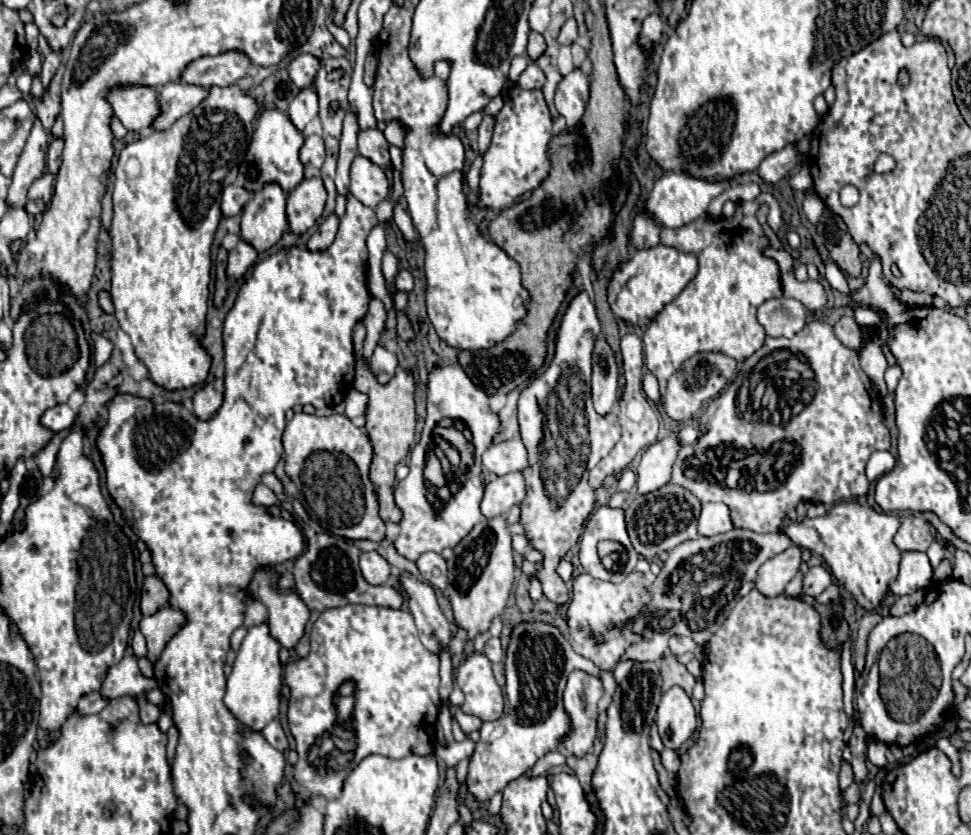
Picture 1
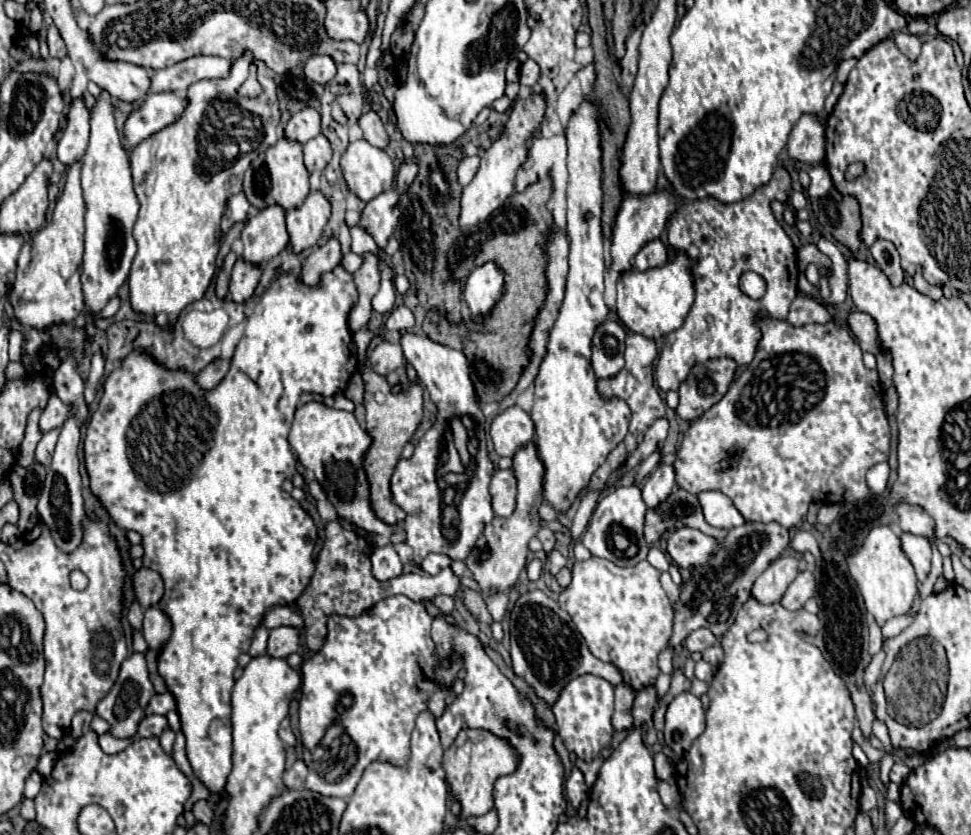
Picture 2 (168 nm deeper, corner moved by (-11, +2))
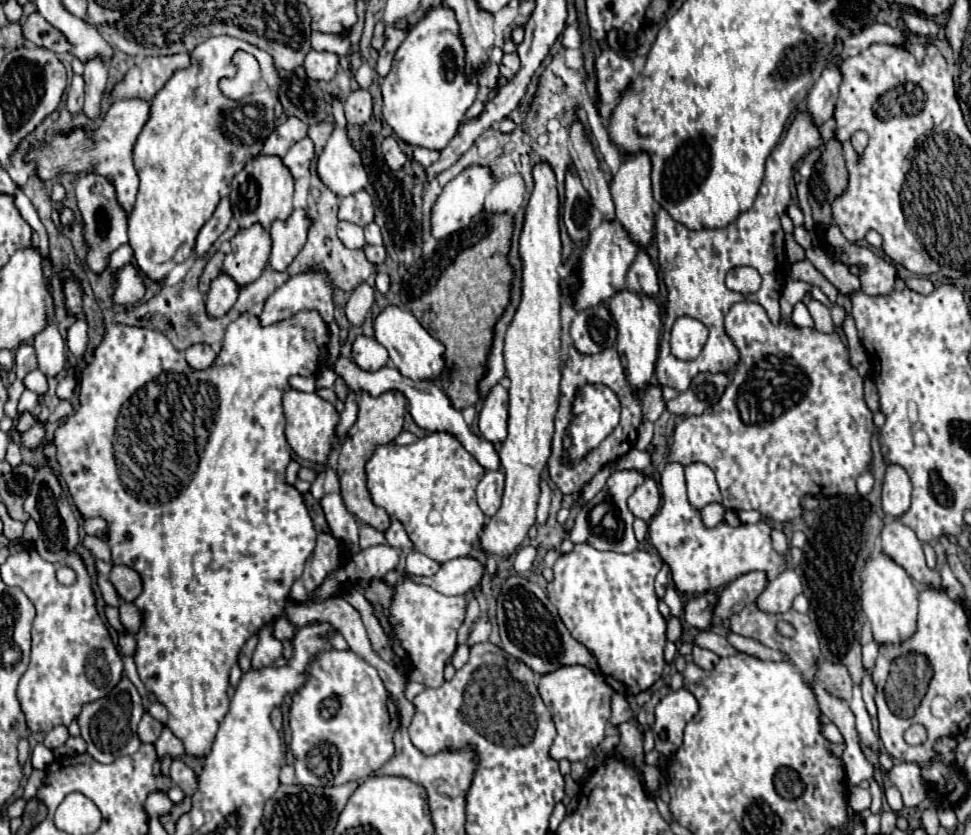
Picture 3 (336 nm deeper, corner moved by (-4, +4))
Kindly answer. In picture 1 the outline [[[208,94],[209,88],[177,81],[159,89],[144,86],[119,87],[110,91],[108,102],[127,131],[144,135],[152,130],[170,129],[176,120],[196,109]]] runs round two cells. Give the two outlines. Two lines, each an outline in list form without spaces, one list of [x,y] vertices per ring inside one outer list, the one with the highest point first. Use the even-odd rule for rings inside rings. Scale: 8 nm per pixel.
[[[177,81],[159,88],[161,114],[153,124],[153,130],[170,129],[176,120],[188,115],[208,97],[209,88]]]
[[[144,86],[119,87],[110,91],[108,102],[127,131],[149,133],[161,114],[159,90]]]

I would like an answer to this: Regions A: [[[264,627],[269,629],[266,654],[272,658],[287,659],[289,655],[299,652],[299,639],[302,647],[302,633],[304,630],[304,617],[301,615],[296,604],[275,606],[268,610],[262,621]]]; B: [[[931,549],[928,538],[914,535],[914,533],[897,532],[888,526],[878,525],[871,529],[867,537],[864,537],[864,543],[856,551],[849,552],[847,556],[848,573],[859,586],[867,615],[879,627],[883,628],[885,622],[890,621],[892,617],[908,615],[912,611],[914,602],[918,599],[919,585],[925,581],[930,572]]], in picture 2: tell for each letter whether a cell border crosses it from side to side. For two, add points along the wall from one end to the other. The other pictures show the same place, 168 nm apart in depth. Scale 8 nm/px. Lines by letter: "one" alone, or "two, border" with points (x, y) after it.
A: two, border (269, 629), (288, 625), (296, 628), (301, 633)
B: two, border (899, 532), (900, 548), (912, 564), (919, 584)

